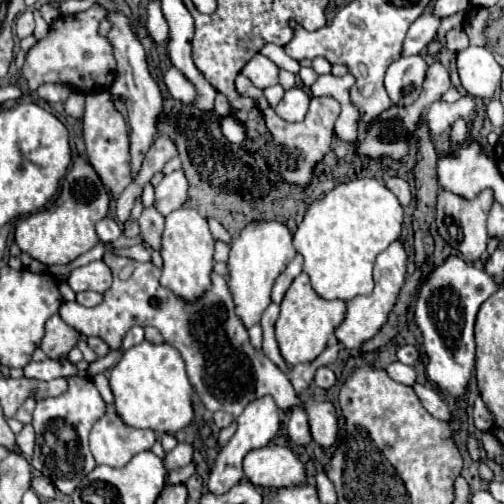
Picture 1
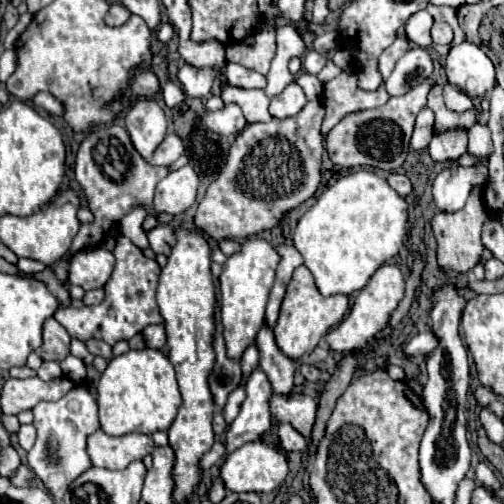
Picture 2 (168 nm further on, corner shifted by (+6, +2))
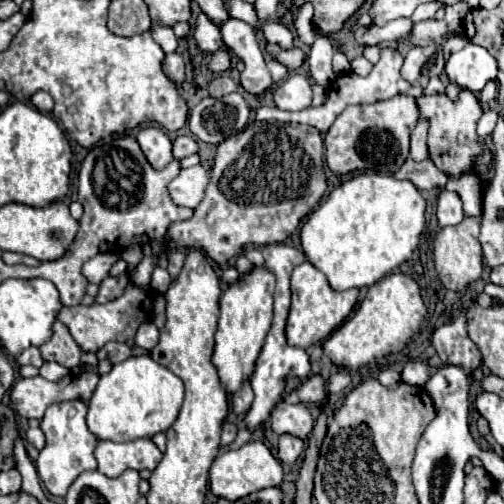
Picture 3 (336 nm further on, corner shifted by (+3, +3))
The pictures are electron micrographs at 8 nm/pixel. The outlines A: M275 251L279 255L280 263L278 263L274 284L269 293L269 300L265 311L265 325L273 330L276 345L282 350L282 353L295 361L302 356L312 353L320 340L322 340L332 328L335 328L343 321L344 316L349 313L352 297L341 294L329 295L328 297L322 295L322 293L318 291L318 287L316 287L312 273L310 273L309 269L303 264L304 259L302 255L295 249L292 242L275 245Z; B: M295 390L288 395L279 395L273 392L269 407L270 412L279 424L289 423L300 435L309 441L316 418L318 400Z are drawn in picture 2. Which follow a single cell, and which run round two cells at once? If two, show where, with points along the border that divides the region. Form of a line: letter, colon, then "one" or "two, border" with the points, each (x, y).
A: two, border (303, 264), (300, 264), (291, 274), (273, 329)
B: one

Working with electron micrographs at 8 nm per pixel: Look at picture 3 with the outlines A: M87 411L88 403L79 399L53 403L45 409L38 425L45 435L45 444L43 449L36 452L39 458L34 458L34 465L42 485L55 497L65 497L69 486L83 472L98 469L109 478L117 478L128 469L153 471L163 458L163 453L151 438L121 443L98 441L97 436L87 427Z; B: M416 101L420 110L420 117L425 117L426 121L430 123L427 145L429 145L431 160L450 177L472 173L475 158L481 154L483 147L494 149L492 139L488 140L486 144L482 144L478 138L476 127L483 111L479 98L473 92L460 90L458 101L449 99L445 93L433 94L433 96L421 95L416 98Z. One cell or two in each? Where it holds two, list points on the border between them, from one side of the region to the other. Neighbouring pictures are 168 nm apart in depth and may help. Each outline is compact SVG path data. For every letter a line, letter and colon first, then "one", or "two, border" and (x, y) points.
A: two, border (98, 441), (93, 450), (98, 468)
B: one

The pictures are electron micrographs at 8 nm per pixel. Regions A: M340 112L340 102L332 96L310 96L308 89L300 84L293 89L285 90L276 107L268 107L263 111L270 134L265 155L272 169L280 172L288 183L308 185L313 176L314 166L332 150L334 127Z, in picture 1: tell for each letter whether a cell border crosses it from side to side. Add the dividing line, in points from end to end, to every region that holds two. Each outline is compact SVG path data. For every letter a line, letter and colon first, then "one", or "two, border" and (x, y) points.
A: two, border (311, 96), (305, 115), (300, 121), (290, 122), (285, 120), (273, 108)

